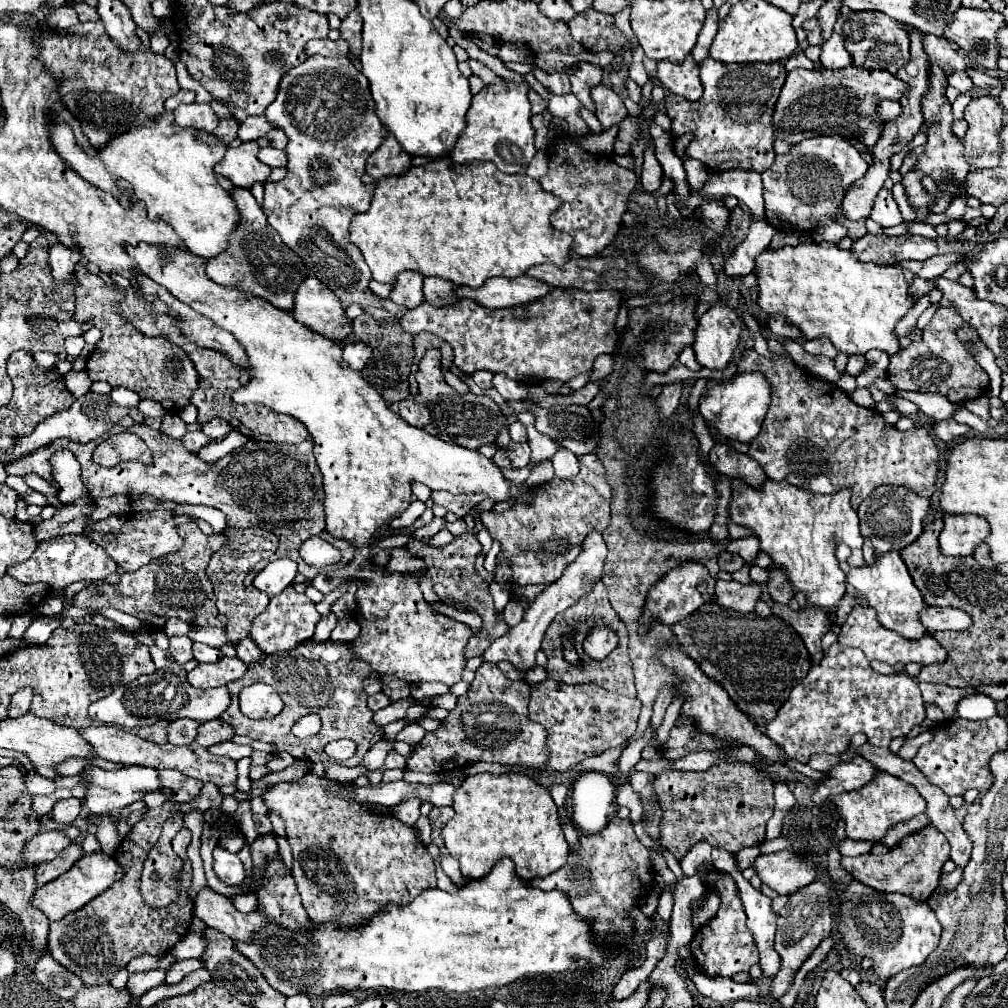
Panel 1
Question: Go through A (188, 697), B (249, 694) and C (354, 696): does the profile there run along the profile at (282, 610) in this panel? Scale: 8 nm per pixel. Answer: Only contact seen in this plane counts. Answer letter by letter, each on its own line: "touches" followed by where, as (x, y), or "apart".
A: apart
B: apart
C: touches (289, 648)

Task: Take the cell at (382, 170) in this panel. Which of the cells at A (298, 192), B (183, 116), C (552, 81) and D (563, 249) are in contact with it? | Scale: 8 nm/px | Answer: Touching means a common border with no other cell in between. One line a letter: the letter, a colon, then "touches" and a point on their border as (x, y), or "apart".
A: touches (375, 152)
B: apart
C: apart
D: touches (393, 176)

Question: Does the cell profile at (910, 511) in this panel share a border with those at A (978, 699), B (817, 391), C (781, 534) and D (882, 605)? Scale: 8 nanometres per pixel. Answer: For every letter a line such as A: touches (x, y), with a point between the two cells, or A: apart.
A: apart
B: touches (892, 485)
C: touches (859, 524)
D: touches (887, 552)

